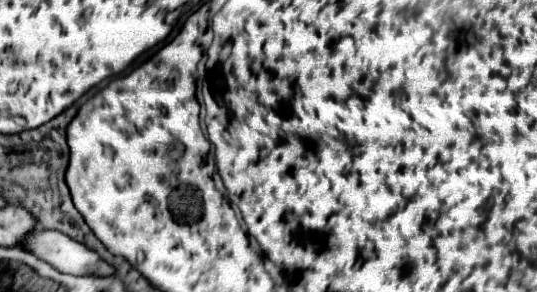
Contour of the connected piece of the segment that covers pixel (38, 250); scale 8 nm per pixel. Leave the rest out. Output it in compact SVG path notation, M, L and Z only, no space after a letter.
M56 230L34 232L34 256L74 276L114 276L116 270L94 250Z

